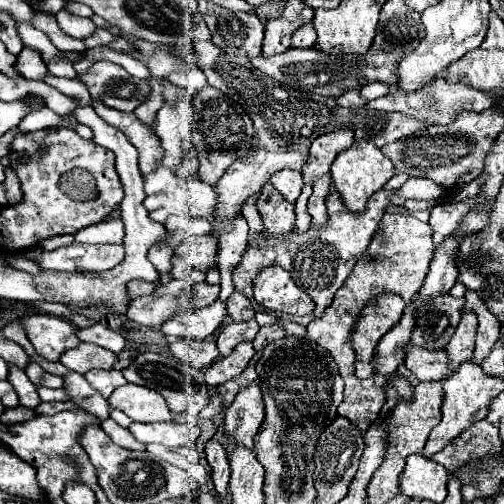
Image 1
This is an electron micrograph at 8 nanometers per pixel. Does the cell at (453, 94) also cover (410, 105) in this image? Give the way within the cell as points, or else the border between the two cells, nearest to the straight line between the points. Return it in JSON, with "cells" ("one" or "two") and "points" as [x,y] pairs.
{"cells":"one","points":[[440,92]]}

